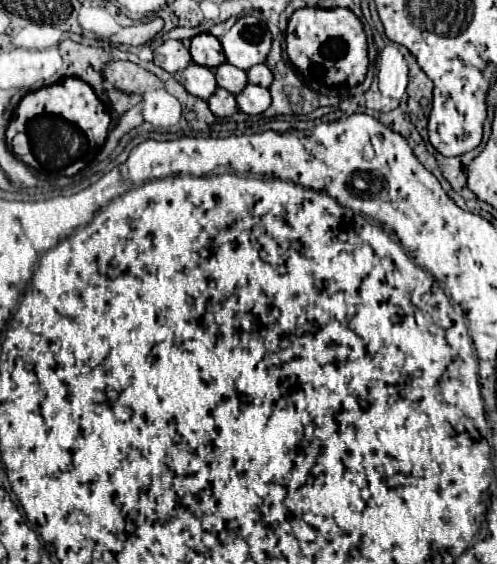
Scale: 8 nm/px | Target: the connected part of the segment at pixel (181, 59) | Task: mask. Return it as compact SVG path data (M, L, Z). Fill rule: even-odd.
M165 41L155 49L153 61L169 73L179 73L191 63L191 53L181 41Z

